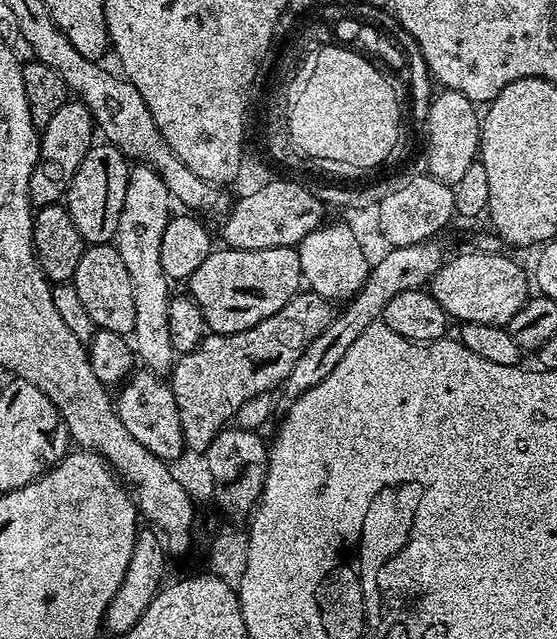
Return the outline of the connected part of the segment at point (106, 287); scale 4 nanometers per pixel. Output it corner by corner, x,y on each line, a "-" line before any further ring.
88,245
77,264
77,272
73,279
77,288
77,296
89,312
89,320
101,330
117,332
130,336
133,332
133,280
129,280
129,271
116,252
114,245

